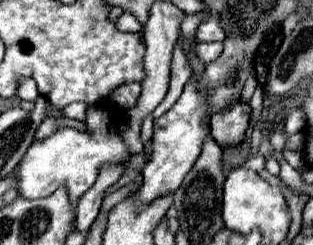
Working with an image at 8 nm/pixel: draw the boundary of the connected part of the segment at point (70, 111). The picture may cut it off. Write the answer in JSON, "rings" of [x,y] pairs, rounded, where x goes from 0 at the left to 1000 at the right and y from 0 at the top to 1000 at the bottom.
{"rings":[[[230,420],[217,429],[198,461],[224,486],[249,486],[249,494],[268,494],[275,486],[275,453],[281,453],[281,429],[275,420]]]}

